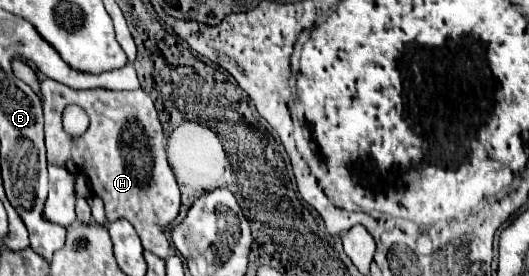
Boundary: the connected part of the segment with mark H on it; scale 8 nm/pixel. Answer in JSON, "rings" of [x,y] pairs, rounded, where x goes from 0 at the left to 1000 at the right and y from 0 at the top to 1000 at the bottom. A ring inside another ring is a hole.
{"rings":[[[93,283],[76,297],[76,322],[85,402],[89,576],[115,591],[138,576],[149,620],[172,649],[176,699],[195,721],[202,801],[236,786],[251,808],[270,895],[312,938],[323,902],[312,837],[338,772],[338,678],[316,591],[308,460],[289,359],[270,322],[146,330]],[[127,380],[149,380],[172,431],[164,482],[149,504],[127,496],[115,460],[115,417]]]}

